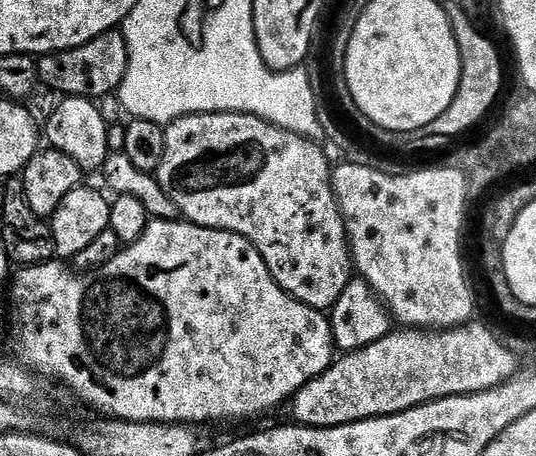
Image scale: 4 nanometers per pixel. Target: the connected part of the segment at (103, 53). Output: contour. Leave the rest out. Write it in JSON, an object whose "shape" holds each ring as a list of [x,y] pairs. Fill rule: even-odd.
{"shape":[[[119,28],[89,40],[84,46],[72,50],[60,50],[57,54],[45,54],[38,59],[40,83],[56,90],[59,96],[100,100],[106,94],[114,95],[127,71],[127,44]]]}

